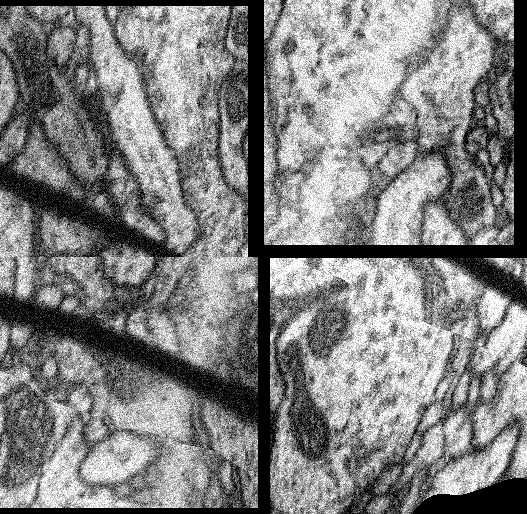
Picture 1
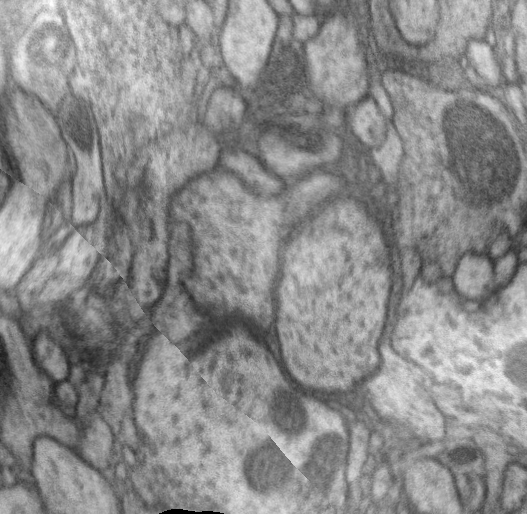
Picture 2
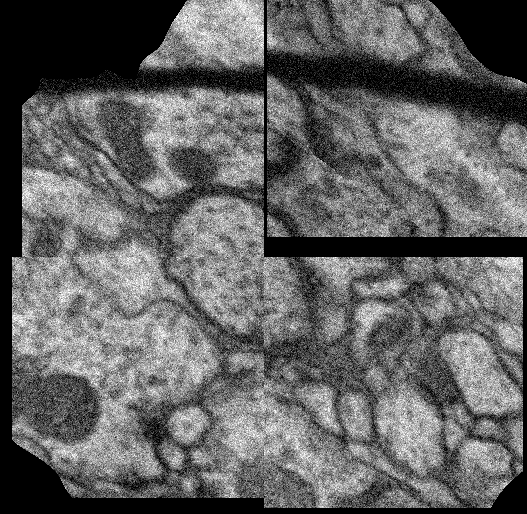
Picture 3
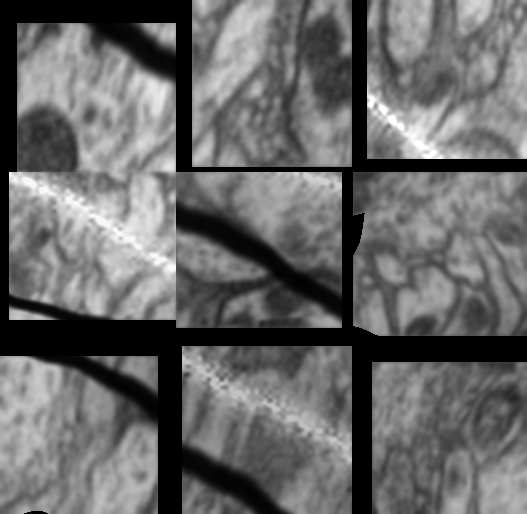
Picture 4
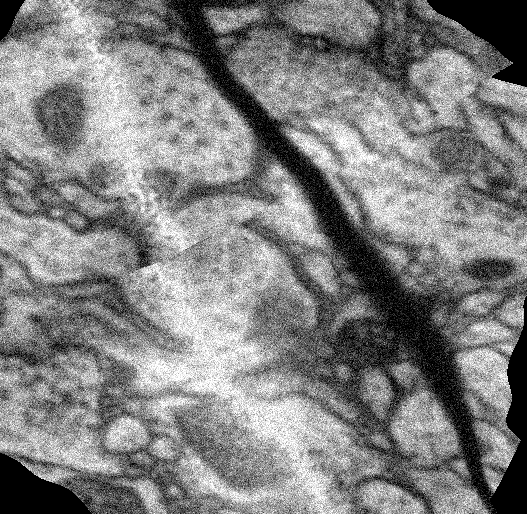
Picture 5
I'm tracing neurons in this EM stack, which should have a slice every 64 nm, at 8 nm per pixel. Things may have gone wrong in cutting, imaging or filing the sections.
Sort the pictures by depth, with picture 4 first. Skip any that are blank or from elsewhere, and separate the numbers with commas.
4, 3, 2, 1, 5

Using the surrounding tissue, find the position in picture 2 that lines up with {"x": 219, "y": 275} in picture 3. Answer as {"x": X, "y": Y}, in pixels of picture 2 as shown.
{"x": 350, "y": 320}

